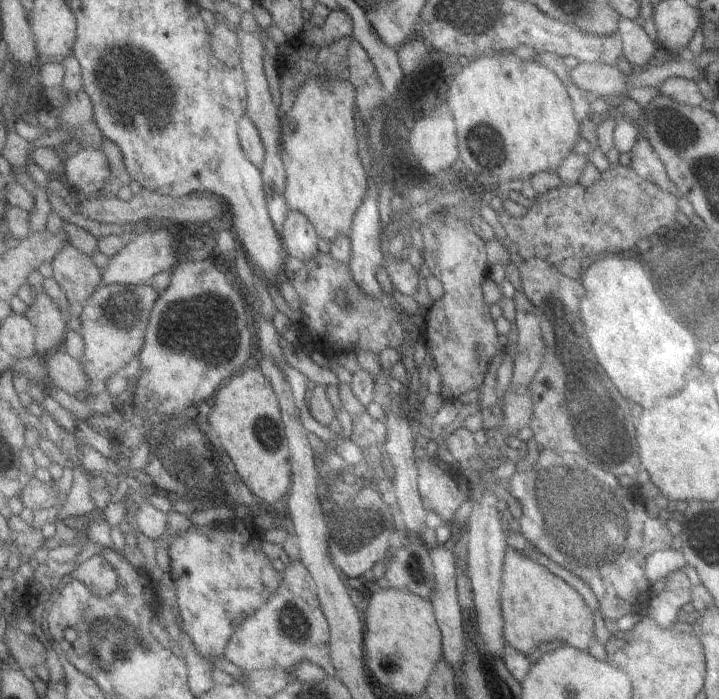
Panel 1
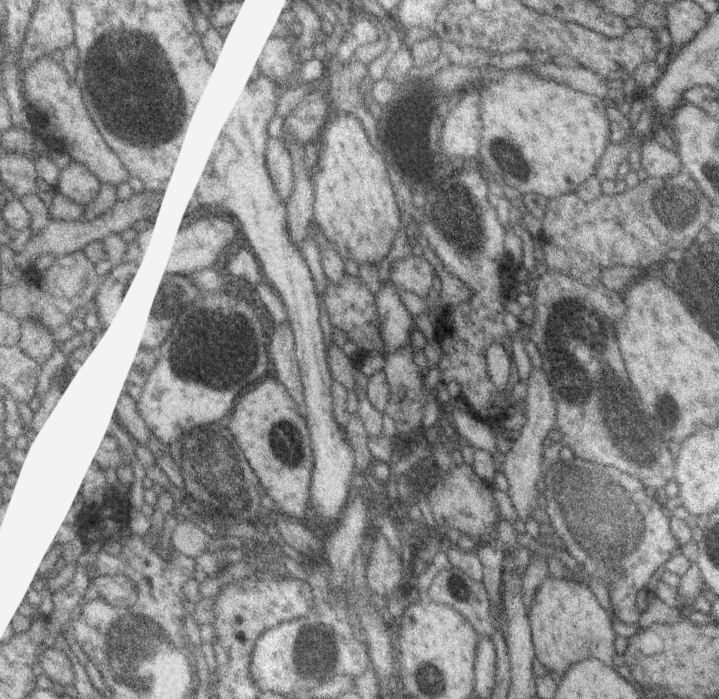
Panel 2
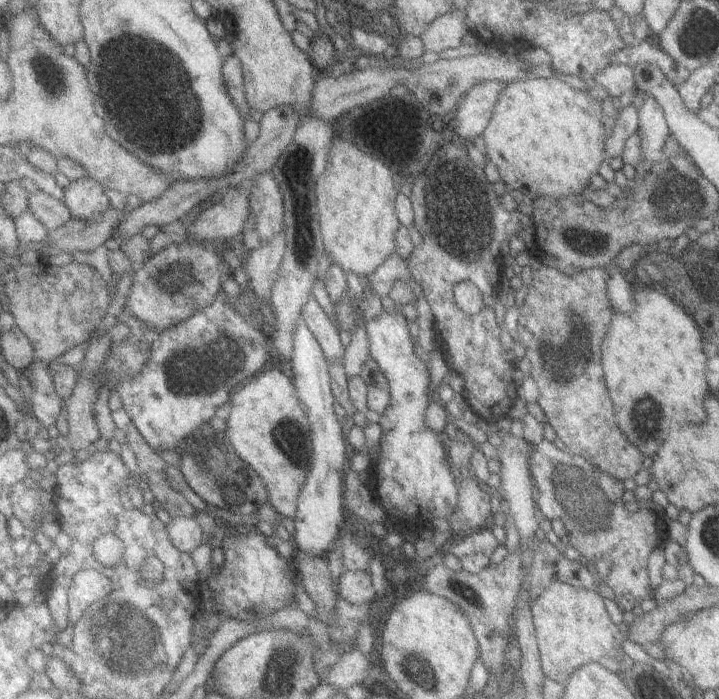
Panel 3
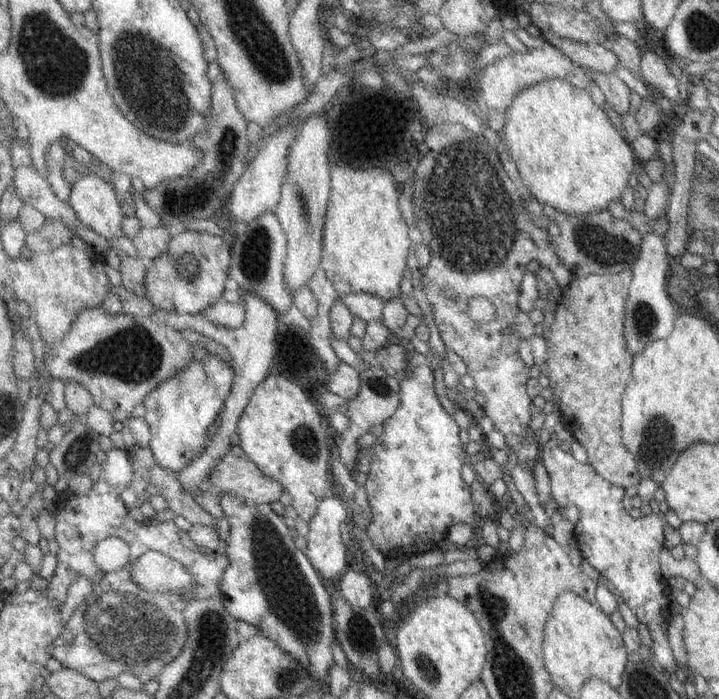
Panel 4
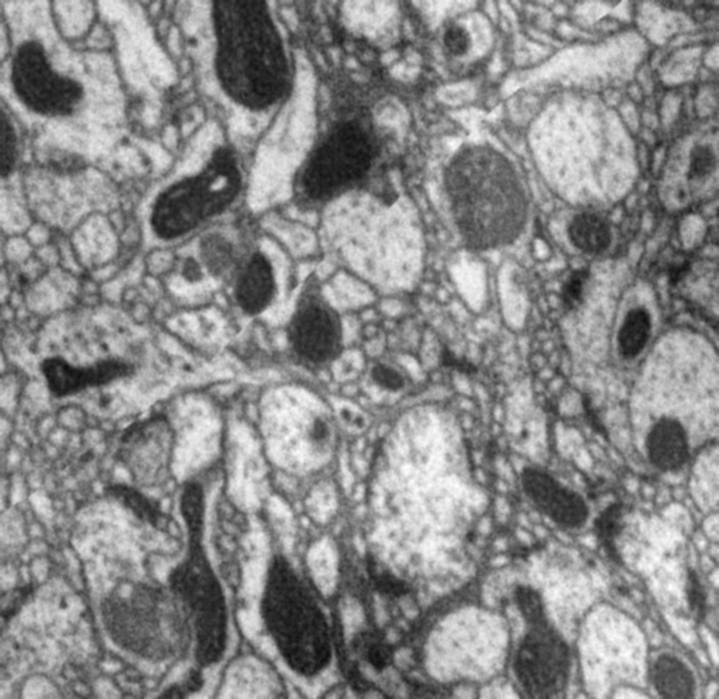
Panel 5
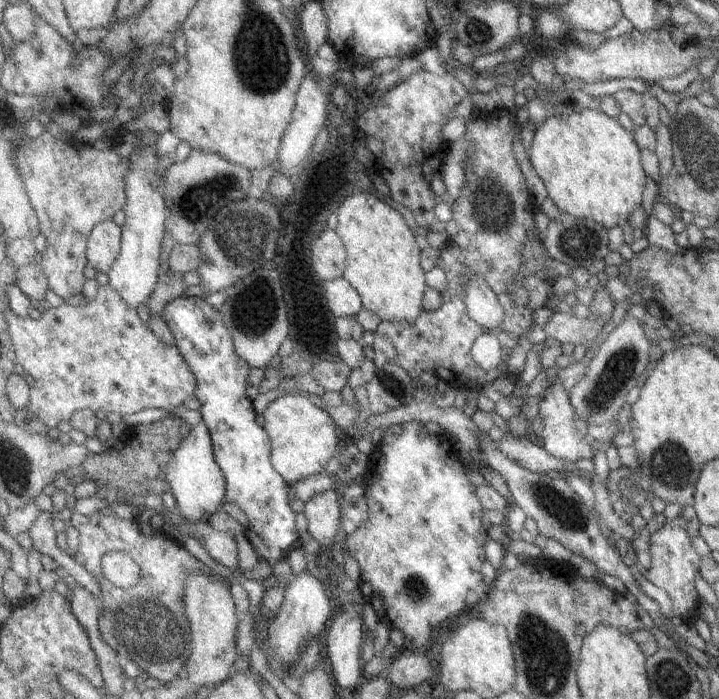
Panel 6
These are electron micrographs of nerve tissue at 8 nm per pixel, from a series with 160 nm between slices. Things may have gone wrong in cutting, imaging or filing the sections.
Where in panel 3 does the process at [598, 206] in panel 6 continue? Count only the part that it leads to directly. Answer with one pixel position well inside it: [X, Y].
[548, 139]

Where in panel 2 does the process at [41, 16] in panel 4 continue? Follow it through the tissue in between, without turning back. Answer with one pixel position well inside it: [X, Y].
[49, 89]

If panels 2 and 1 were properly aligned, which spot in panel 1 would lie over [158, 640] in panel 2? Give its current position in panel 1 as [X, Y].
[140, 632]

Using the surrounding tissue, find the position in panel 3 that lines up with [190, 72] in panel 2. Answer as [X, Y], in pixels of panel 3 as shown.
[203, 78]

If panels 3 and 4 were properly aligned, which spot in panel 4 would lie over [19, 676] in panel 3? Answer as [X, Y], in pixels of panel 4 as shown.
[8, 675]

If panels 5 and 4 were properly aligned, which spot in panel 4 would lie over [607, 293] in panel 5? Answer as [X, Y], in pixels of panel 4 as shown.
[618, 305]

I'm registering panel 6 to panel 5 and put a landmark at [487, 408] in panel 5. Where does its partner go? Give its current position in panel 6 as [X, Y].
[479, 414]

